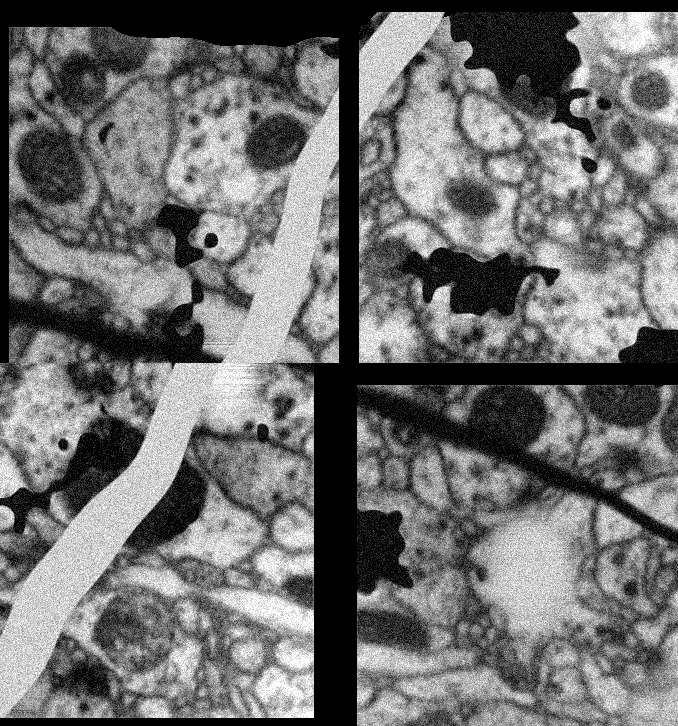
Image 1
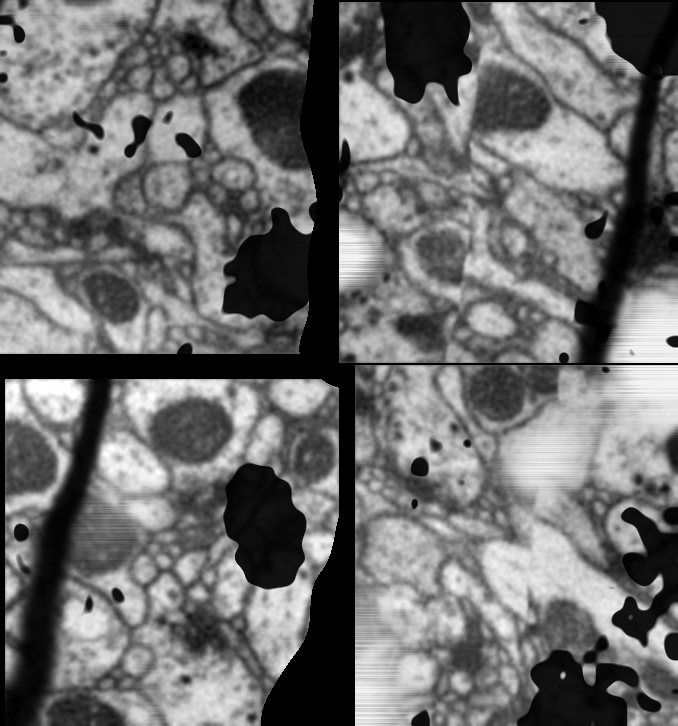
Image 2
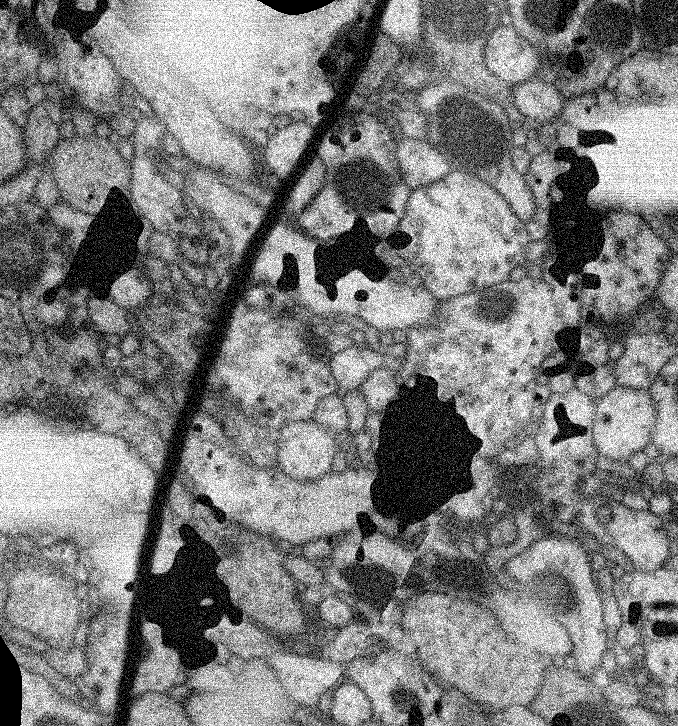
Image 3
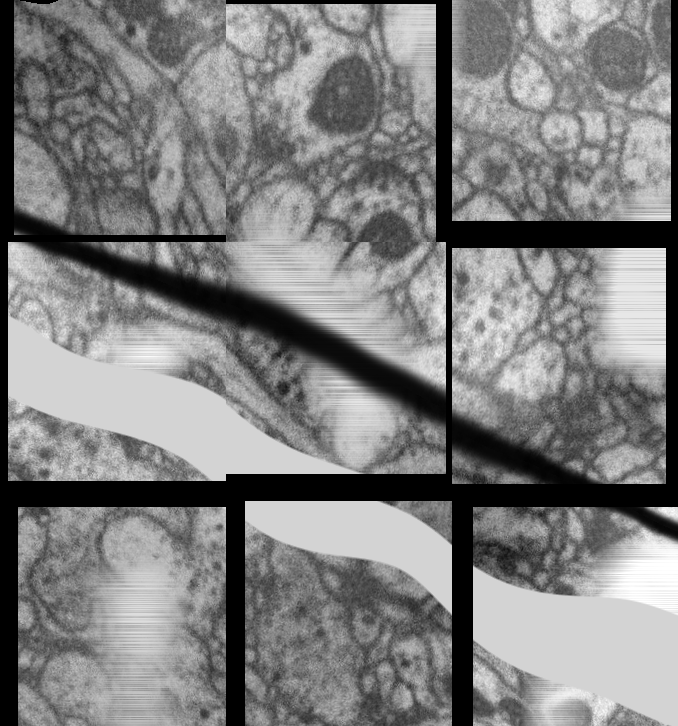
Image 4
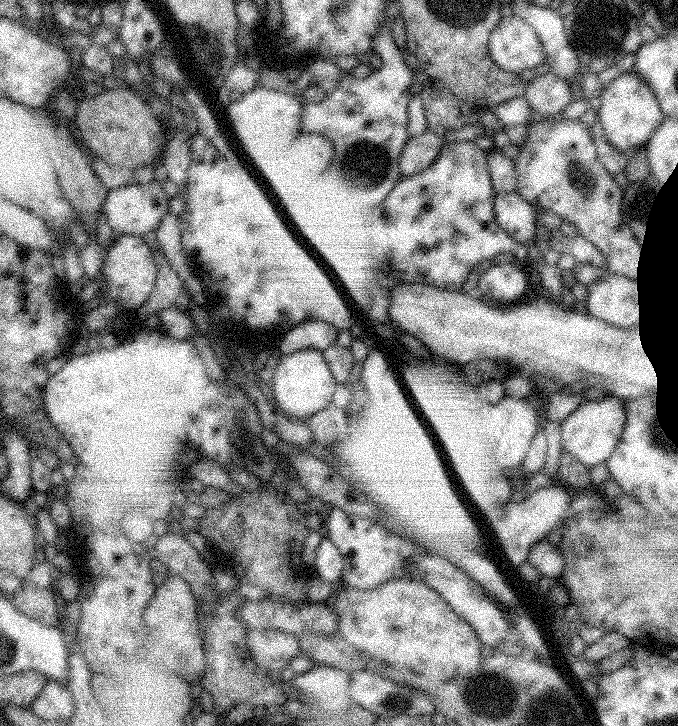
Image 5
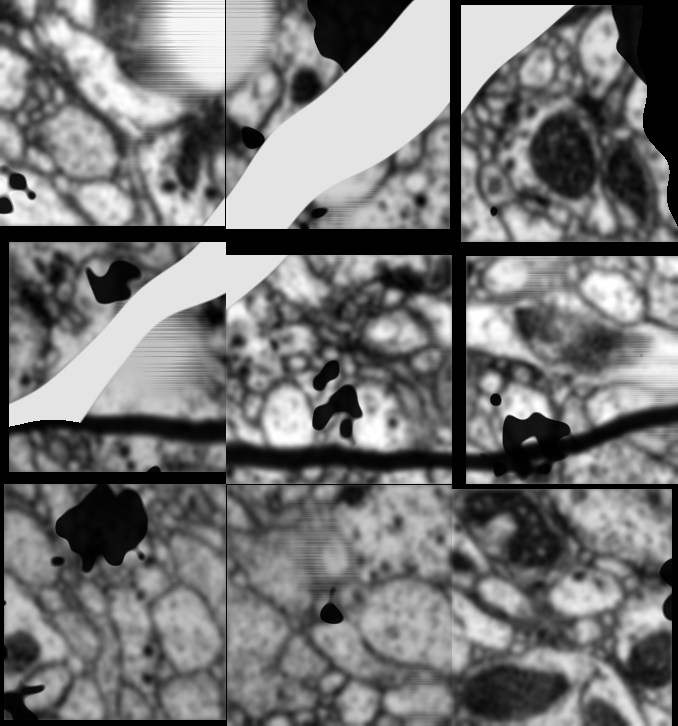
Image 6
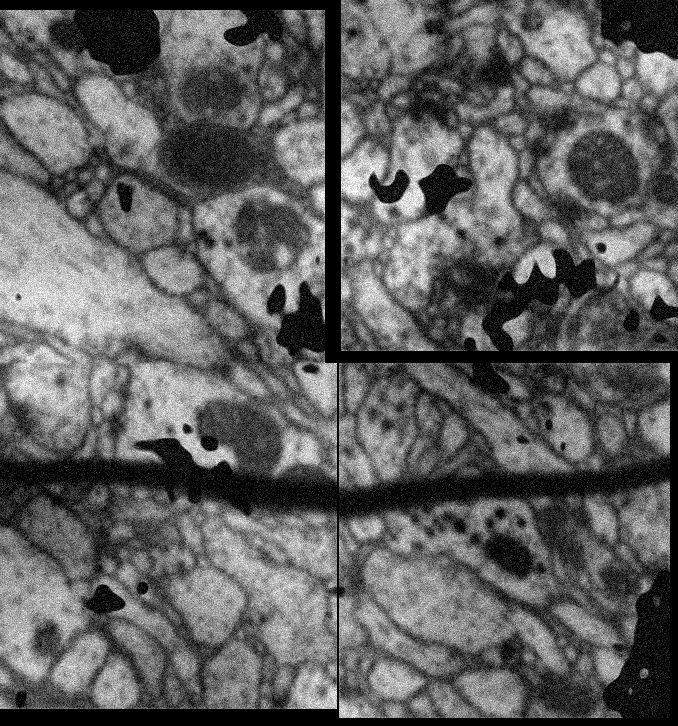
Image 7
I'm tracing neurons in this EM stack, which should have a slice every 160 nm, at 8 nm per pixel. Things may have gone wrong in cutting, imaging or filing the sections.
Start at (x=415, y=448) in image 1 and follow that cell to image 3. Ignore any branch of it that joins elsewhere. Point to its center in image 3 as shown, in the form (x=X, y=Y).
(x=350, y=367)

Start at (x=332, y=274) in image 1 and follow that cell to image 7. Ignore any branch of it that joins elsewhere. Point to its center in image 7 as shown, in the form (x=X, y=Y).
(x=423, y=151)

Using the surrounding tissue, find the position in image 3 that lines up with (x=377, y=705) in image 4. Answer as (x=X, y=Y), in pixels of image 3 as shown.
(x=323, y=615)

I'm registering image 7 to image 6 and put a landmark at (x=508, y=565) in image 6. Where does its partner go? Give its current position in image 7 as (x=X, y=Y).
(x=570, y=586)

